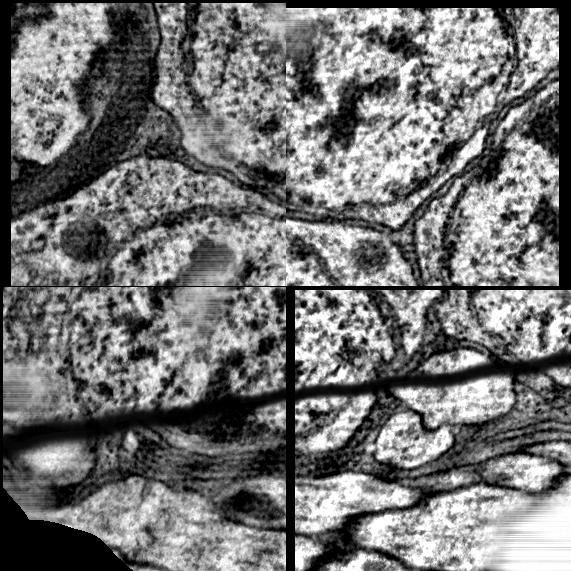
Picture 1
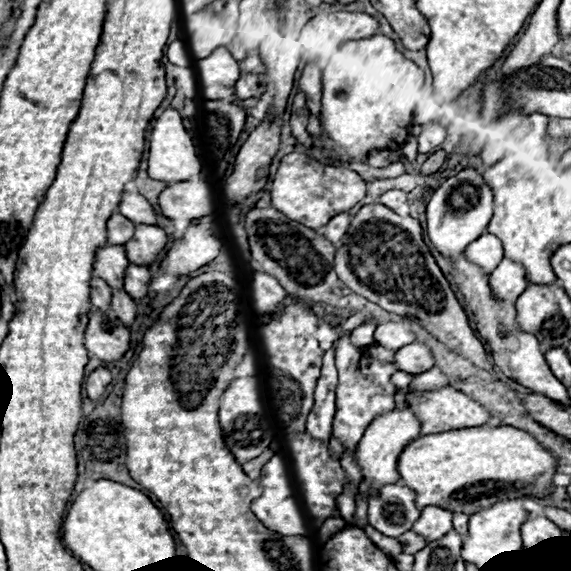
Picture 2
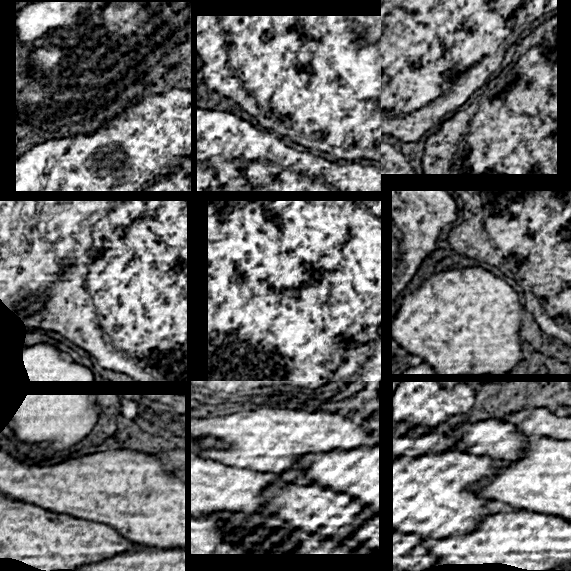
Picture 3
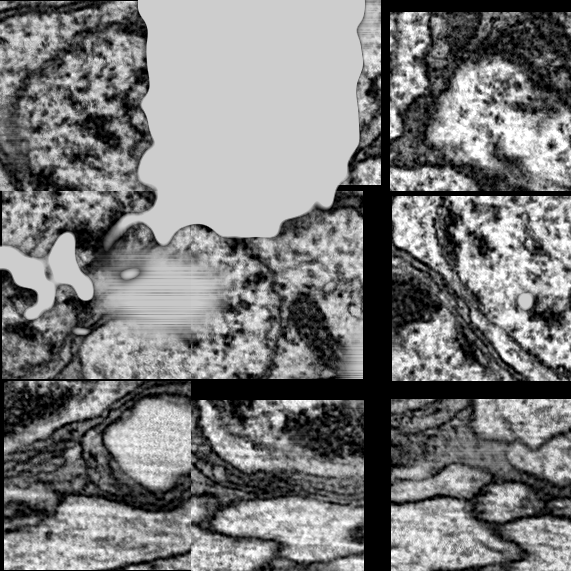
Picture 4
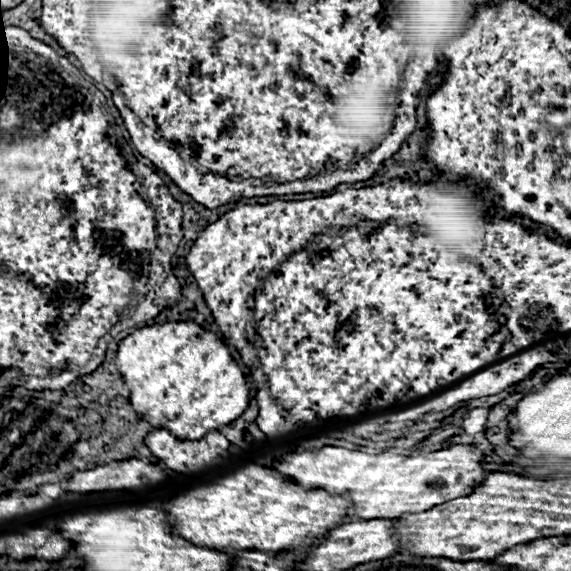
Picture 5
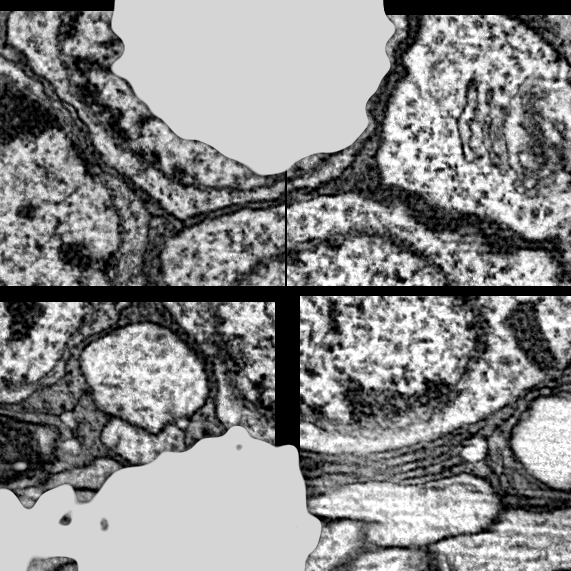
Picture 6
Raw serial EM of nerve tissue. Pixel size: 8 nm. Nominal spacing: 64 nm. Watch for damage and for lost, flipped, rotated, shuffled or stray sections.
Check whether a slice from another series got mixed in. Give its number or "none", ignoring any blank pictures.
2

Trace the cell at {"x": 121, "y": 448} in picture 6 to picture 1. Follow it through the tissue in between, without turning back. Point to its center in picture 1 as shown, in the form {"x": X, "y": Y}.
{"x": 403, "y": 443}

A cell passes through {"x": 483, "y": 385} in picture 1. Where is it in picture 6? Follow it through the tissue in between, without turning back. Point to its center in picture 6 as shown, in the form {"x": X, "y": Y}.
{"x": 144, "y": 373}

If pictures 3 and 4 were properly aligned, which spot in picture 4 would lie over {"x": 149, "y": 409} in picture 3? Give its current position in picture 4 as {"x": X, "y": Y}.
{"x": 47, "y": 454}

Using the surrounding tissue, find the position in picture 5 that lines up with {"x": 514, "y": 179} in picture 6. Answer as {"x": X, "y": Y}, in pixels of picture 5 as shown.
{"x": 549, "y": 182}

